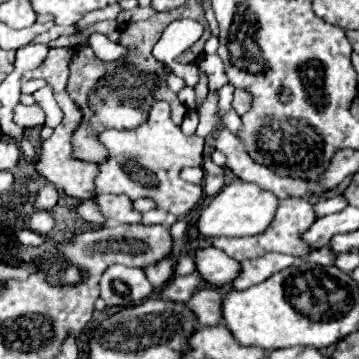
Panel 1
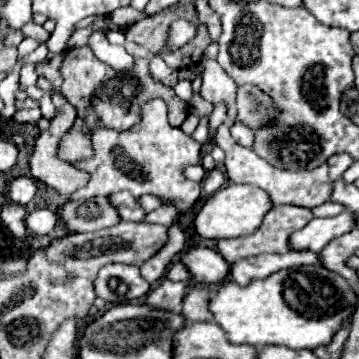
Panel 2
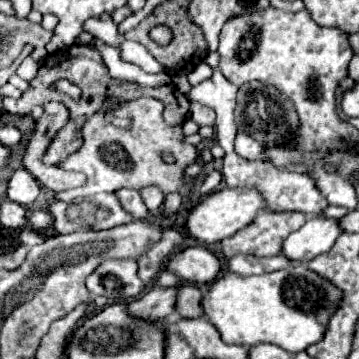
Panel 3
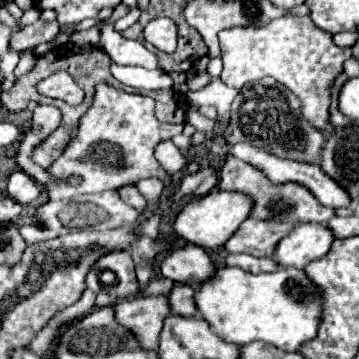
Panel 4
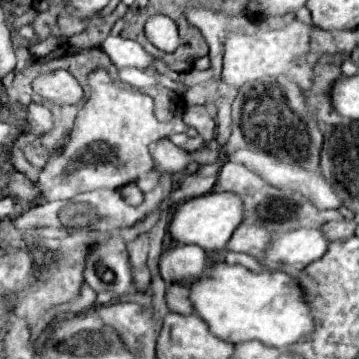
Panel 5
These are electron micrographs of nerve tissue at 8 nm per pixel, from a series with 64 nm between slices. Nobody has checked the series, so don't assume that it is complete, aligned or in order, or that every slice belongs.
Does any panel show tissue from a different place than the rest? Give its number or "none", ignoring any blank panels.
none

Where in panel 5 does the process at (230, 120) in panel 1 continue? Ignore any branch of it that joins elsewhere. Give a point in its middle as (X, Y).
(283, 177)

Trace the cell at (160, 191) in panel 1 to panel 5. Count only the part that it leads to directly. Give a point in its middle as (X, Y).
(109, 147)

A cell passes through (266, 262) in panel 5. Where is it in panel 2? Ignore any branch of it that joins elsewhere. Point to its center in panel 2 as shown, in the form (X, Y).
(318, 234)

